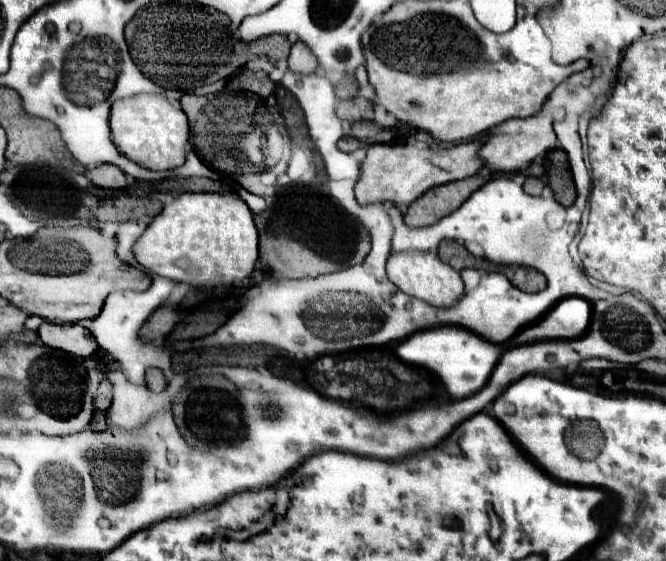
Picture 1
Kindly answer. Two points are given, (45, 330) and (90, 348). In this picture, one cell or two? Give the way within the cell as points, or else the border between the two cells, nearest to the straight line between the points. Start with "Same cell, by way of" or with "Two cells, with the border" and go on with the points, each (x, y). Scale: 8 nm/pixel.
Same cell, by way of (66, 339)

